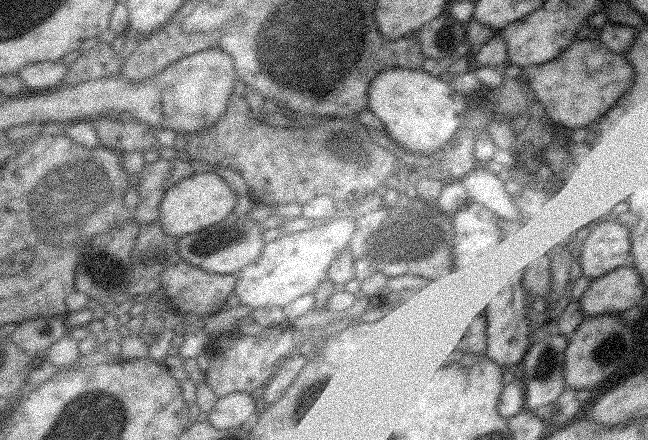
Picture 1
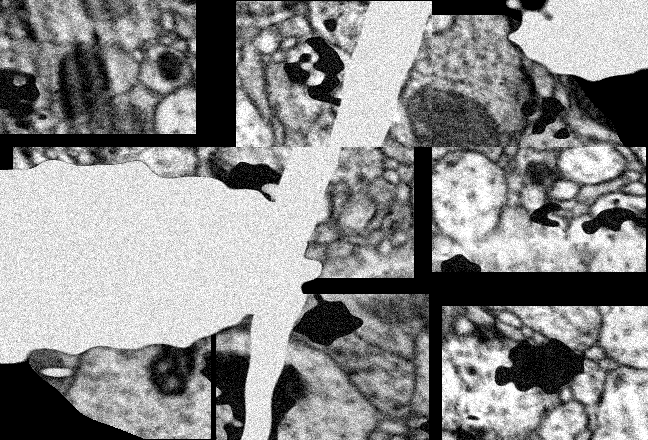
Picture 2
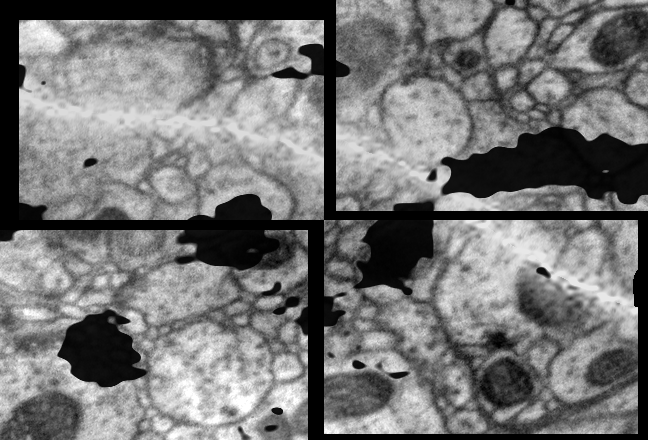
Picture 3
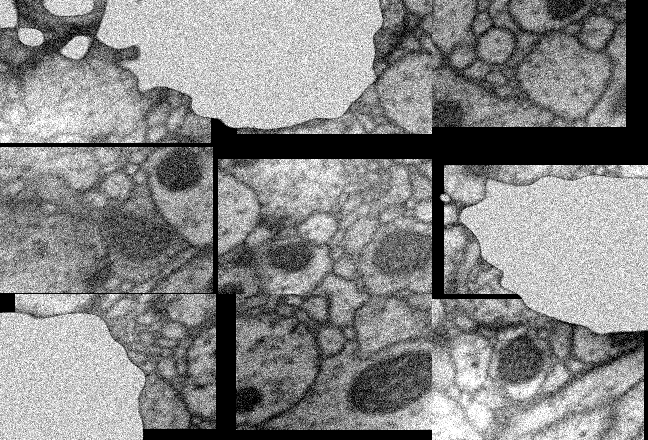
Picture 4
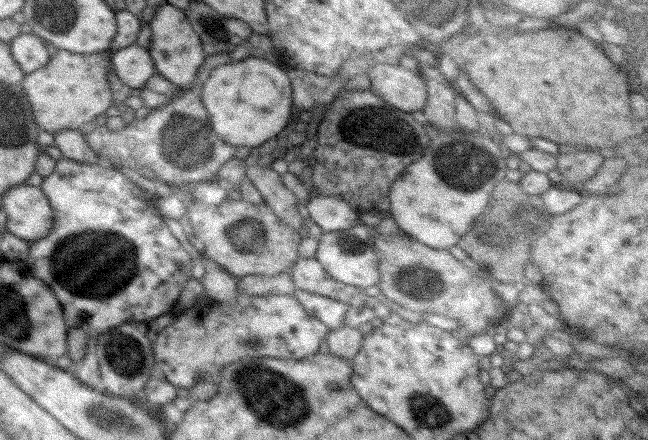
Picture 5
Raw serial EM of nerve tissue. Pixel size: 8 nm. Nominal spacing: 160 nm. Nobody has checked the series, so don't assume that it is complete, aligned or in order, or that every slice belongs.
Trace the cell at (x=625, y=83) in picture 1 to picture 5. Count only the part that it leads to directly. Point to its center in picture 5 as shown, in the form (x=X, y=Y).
(x=73, y=90)

